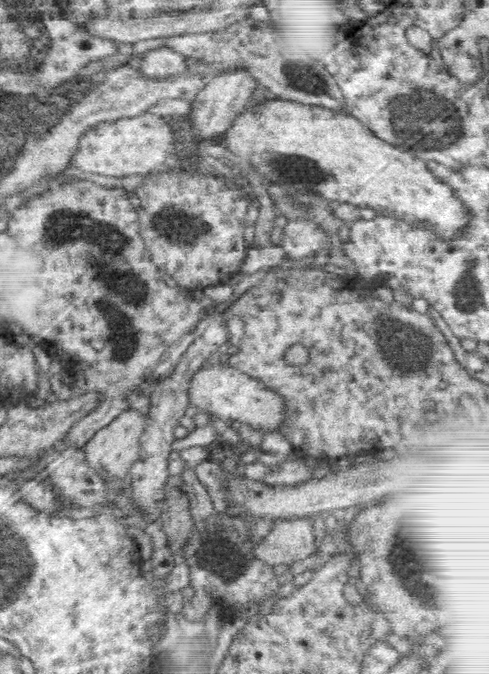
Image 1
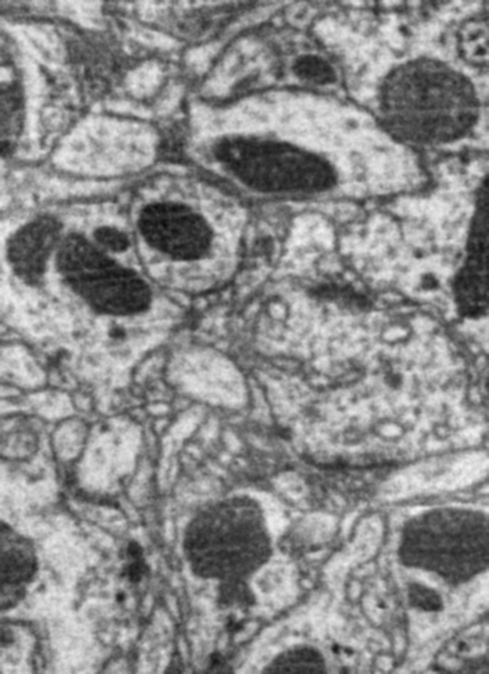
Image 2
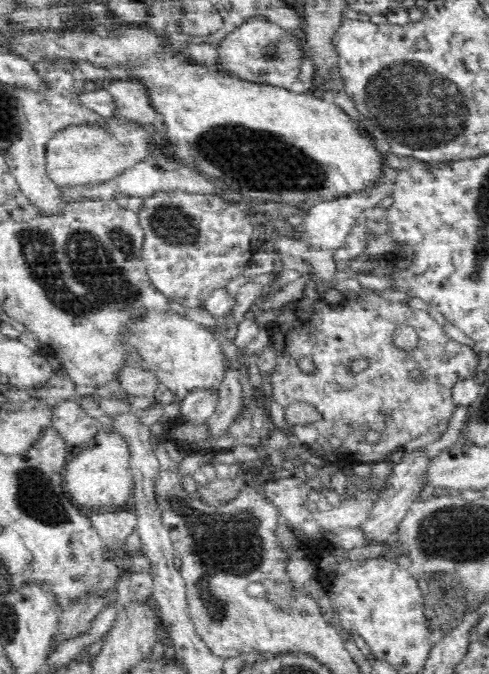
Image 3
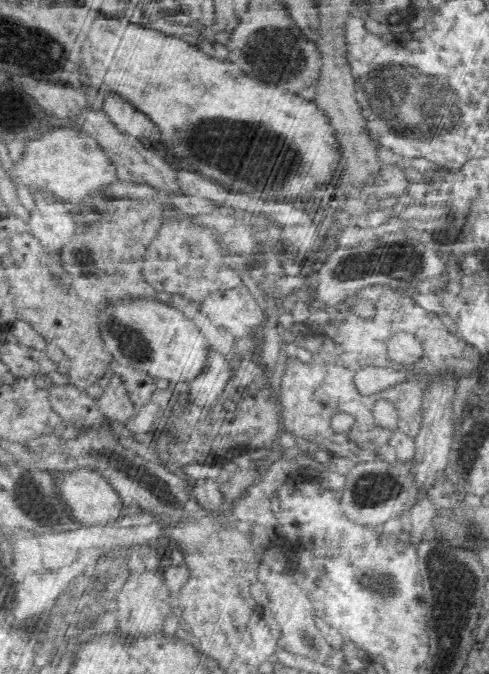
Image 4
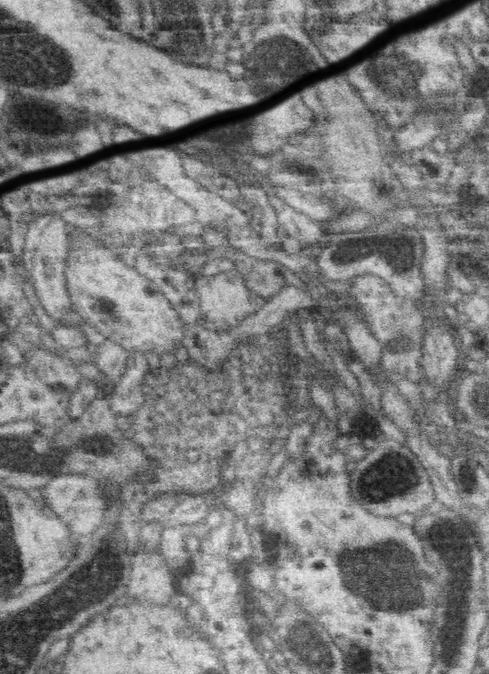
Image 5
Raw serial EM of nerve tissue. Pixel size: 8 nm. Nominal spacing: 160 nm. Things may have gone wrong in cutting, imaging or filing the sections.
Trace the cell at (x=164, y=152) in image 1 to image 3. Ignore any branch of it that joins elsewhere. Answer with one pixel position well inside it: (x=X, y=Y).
(x=80, y=156)

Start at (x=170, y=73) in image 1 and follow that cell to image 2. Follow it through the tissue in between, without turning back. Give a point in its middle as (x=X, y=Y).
(x=145, y=82)

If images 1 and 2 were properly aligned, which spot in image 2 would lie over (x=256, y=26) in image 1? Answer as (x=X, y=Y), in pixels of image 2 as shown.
(x=255, y=26)

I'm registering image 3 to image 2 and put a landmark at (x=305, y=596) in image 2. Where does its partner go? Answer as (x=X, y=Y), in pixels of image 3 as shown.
(x=302, y=608)

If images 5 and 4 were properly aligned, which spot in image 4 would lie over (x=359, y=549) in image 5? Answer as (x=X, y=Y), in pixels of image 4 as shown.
(x=361, y=554)

